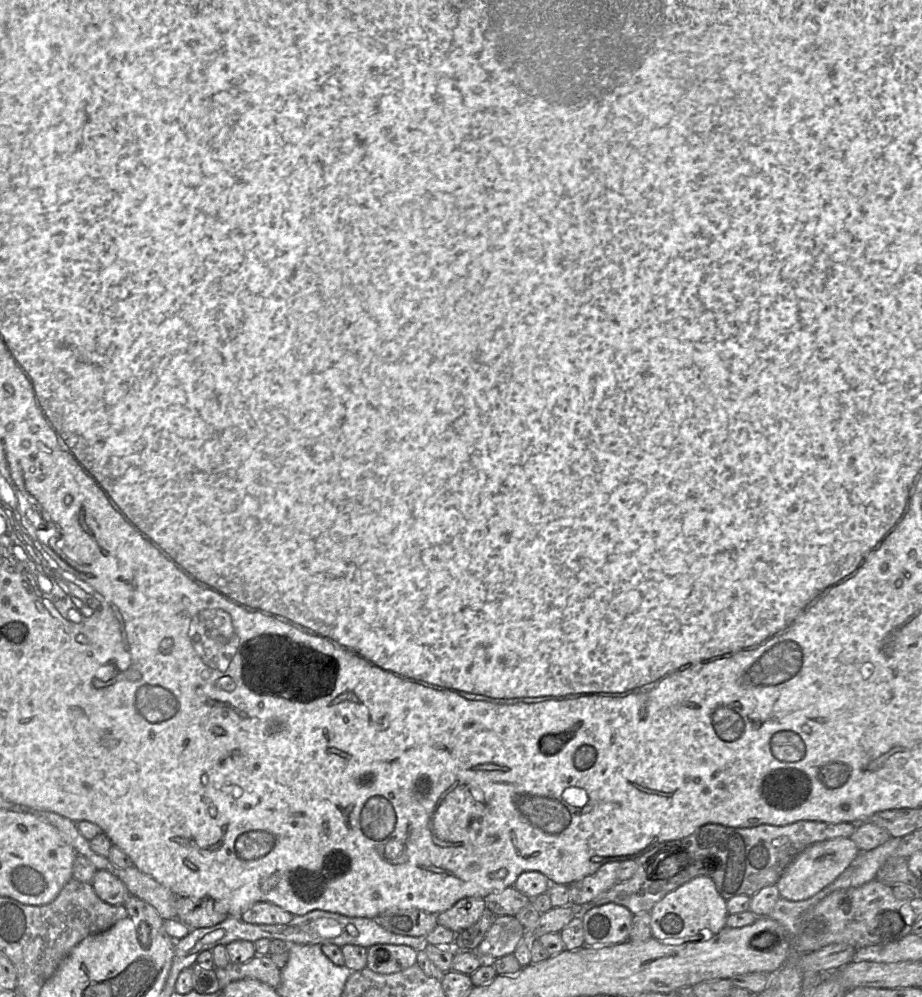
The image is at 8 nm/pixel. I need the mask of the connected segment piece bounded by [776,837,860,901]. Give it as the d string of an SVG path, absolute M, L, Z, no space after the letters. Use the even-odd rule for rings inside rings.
M850 837L828 839L808 846L790 863L776 882L780 897L802 901L814 896L836 880L859 852L859 848Z

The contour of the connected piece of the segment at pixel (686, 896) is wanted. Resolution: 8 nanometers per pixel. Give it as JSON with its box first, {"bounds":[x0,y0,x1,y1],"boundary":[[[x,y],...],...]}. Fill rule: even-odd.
{"bounds":[651,876,728,944],"boundary":[[[698,876],[668,893],[651,910],[652,937],[672,944],[701,942],[711,939],[725,926],[728,916],[727,900],[717,891],[714,881]]]}

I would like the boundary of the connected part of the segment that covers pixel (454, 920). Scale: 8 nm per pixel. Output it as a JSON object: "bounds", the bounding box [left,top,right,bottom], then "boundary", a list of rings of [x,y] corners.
{"bounds":[437,897,485,933],"boundary":[[[466,897],[457,901],[451,908],[437,915],[437,923],[455,933],[476,923],[485,910],[485,901],[479,897]]]}

